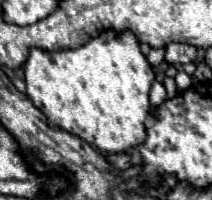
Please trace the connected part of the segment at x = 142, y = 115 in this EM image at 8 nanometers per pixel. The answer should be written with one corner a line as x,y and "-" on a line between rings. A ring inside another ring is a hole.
105,31
105,37
99,35
89,43
67,51
31,49
23,69
27,95
33,105
47,117
47,123
51,127
63,129
105,153
125,153
133,147
139,147
147,139
145,119
149,115
149,91
155,75
145,55
139,51
139,43
129,31
123,31
119,35

